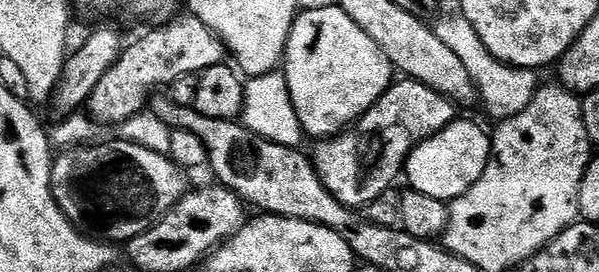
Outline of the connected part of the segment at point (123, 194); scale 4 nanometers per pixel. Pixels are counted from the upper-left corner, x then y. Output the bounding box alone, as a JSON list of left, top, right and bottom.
[50,141,188,244]

